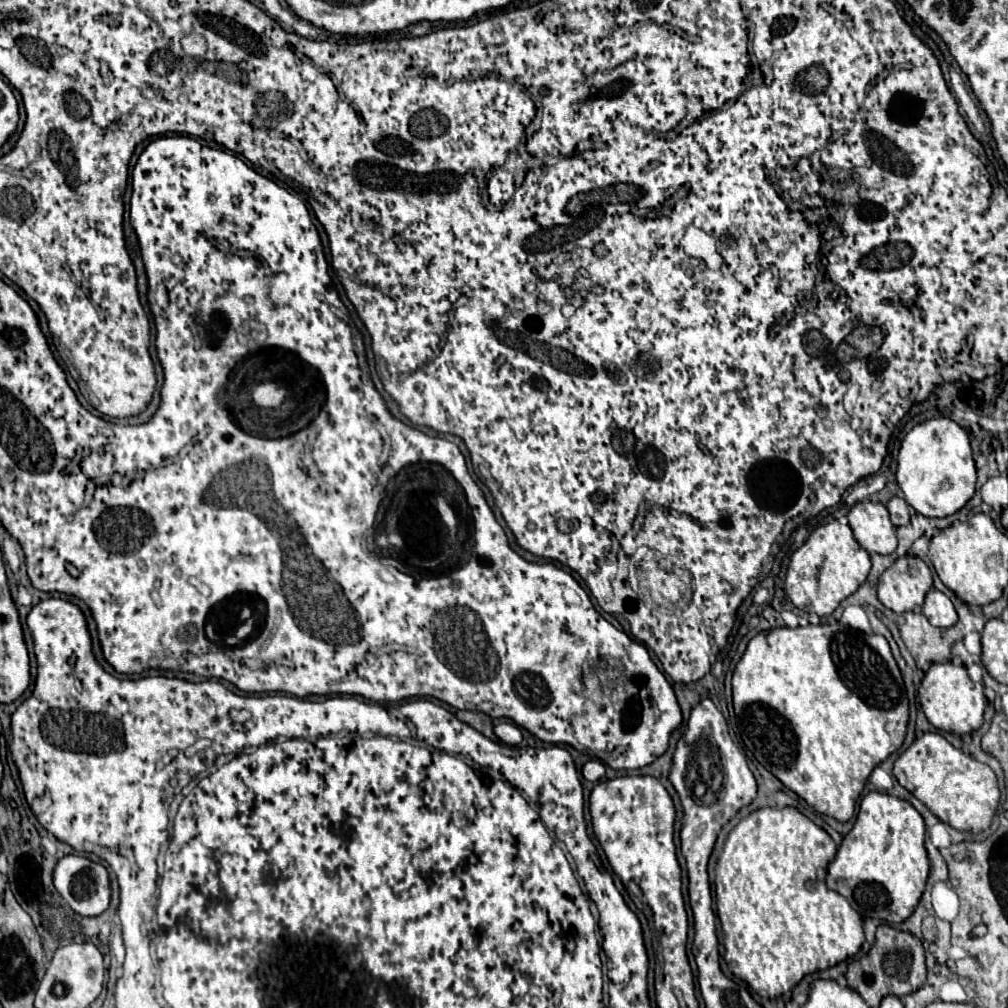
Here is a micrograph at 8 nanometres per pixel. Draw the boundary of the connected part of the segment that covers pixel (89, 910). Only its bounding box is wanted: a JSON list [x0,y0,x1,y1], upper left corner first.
[53,856,111,916]

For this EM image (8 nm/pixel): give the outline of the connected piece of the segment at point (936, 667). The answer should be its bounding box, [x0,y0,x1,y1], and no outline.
[919,662,987,736]

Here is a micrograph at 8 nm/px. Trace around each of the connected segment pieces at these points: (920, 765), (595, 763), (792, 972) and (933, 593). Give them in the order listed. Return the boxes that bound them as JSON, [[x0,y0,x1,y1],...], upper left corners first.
[[895,732,999,832],[583,760,605,782],[715,808,865,998],[923,588,957,628]]

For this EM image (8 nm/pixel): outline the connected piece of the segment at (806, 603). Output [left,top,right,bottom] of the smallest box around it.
[785,520,869,616]

